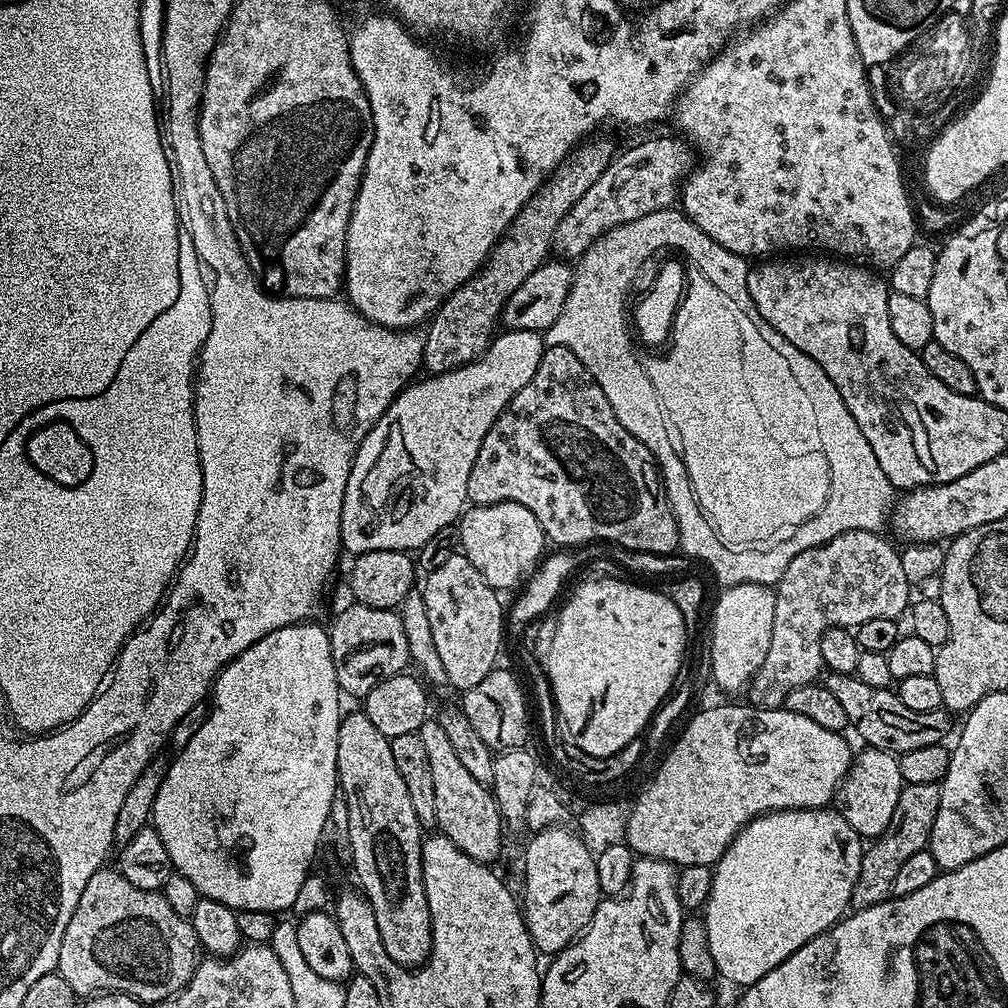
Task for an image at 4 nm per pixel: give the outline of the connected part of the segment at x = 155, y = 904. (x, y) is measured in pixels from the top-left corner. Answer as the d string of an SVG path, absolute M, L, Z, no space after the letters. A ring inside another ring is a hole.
M105 866L97 870L97 872L88 879L86 882L86 890L82 890L82 898L78 898L78 906L66 926L66 934L62 934L62 950L58 954L56 966L58 974L62 978L66 978L66 982L70 982L70 990L74 990L77 997L87 998L98 992L125 992L133 996L135 1000L143 1002L145 1005L155 1006L159 1000L166 1000L168 997L181 992L181 990L187 986L190 982L190 978L194 974L194 970L199 966L201 959L202 949L198 938L194 934L194 926L192 925L191 919L187 916L174 914L174 909L171 908L170 902L166 902L163 891L151 892L150 890L138 890L138 886L126 882L124 875L115 867L111 868L111 866Z

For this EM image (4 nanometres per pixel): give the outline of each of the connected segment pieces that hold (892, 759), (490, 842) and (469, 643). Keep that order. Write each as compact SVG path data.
M867 746L861 749L855 753L847 776L840 781L834 800L842 818L850 822L861 838L875 838L890 826L890 818L894 818L894 809L898 807L898 794L902 794L905 782L900 773L900 761L893 753Z
M436 718L425 720L419 730L426 749L426 759L430 761L430 775L434 777L435 827L462 854L474 858L480 864L491 865L500 856L500 828L502 821L496 799L491 791L477 781L458 760L458 754L450 746L442 726Z
M463 554L446 558L438 570L427 573L423 580L422 591L430 614L430 630L434 634L434 646L438 646L442 666L446 666L448 683L453 689L470 689L497 667L500 647L506 644L505 605L500 605L497 589L486 583Z

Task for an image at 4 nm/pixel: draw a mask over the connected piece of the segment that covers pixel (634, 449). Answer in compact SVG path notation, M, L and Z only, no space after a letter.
M566 346L545 347L542 354L542 362L538 362L538 370L518 394L504 407L504 413L490 426L486 438L482 438L482 450L478 450L478 458L474 458L474 466L470 470L470 482L468 483L468 499L473 505L497 504L498 502L518 502L518 506L526 506L534 518L542 526L545 537L552 540L556 546L579 546L593 544L596 541L607 541L609 545L620 545L630 551L653 552L654 555L666 555L675 553L680 546L680 535L676 520L668 507L668 501L664 494L664 485L660 478L660 469L656 467L656 458L645 444L638 442L622 422L610 410L610 402L606 402L606 394L602 394L602 386L594 382L590 370L566 350Z

